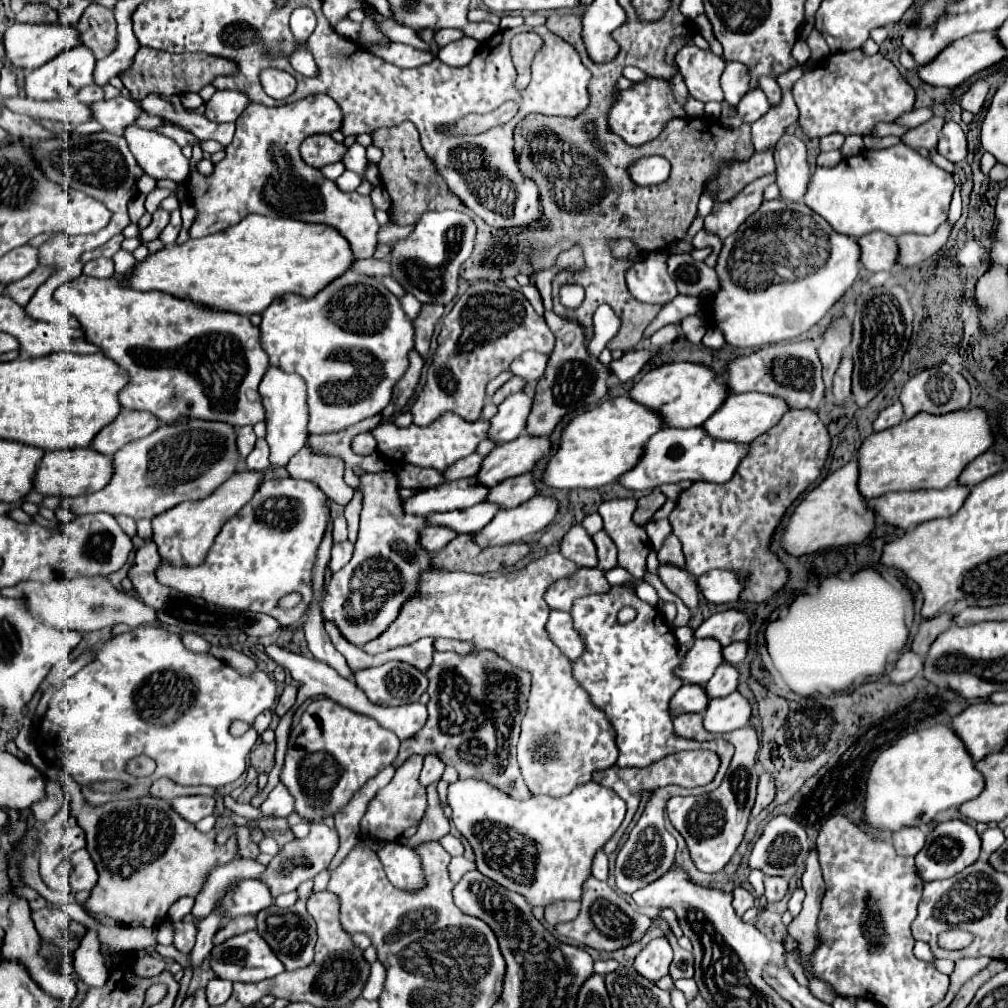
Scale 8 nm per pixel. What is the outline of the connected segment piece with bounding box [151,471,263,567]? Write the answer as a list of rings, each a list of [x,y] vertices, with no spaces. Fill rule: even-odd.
[[[243,471],[243,473],[233,473],[213,495],[209,495],[203,501],[185,501],[163,515],[157,515],[153,523],[153,541],[159,547],[161,559],[173,563],[173,567],[197,567],[205,563],[207,551],[211,549],[217,533],[221,531],[223,523],[235,515],[257,491],[261,485],[263,473],[257,471]]]

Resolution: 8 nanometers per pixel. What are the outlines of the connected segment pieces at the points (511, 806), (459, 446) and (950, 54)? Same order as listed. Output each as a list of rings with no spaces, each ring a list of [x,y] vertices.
[[[459,779],[449,785],[447,799],[453,809],[453,825],[475,851],[477,869],[485,877],[497,881],[501,887],[523,895],[531,907],[549,907],[557,901],[581,901],[583,883],[591,875],[593,857],[611,839],[625,817],[623,799],[619,799],[615,791],[593,781],[575,787],[569,795],[559,799],[539,795],[519,801],[497,787],[491,787],[489,783],[477,779]]]
[[[447,411],[447,415],[441,415],[435,423],[431,423],[427,427],[409,425],[409,427],[401,429],[395,423],[387,421],[387,423],[377,425],[371,433],[377,439],[377,451],[383,453],[387,459],[405,461],[405,463],[411,463],[417,467],[431,467],[431,469],[443,471],[457,459],[471,455],[475,451],[477,443],[485,439],[487,427],[489,427],[487,421],[469,423],[465,419],[459,419],[459,415],[451,415],[451,411]]]
[[[983,31],[983,33],[971,33],[963,39],[957,39],[955,43],[951,43],[947,49],[943,49],[931,63],[929,67],[917,67],[917,73],[919,77],[933,85],[933,87],[957,87],[961,85],[965,79],[969,79],[971,75],[983,71],[985,67],[993,65],[993,63],[999,63],[1003,57],[1005,57],[1005,47],[997,41],[995,33],[993,31]]]

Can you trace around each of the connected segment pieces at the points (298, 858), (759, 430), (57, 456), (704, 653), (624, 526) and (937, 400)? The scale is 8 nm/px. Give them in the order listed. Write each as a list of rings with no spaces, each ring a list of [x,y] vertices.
[[[313,823],[311,825],[311,833],[305,839],[295,839],[291,843],[287,843],[279,855],[273,857],[273,861],[267,865],[265,873],[261,875],[261,881],[267,883],[271,887],[273,897],[281,895],[281,893],[291,893],[295,891],[303,881],[307,879],[315,879],[317,873],[321,873],[323,869],[327,869],[327,865],[331,863],[331,859],[335,857],[339,849],[339,835],[333,827],[327,827],[323,823]]]
[[[733,393],[727,397],[723,407],[719,411],[715,411],[715,415],[711,415],[707,419],[707,423],[703,423],[703,429],[707,431],[707,435],[713,435],[713,439],[749,443],[755,437],[769,431],[775,423],[779,423],[779,419],[787,413],[787,409],[789,409],[787,403],[779,397],[771,397],[771,395],[763,395],[763,393],[737,393],[737,395]]]
[[[91,447],[69,449],[69,451],[45,451],[33,477],[33,489],[41,495],[55,495],[55,497],[87,495],[103,489],[109,483],[111,473],[113,473],[111,457],[99,455]]]
[[[699,639],[685,653],[675,675],[679,675],[685,685],[705,685],[721,663],[721,645],[715,639]]]
[[[611,499],[601,503],[599,515],[603,517],[607,535],[615,541],[619,549],[619,565],[625,567],[637,579],[643,579],[645,559],[649,555],[651,541],[643,527],[633,523],[633,511],[637,507],[637,499]]]
[[[947,363],[921,371],[901,391],[901,403],[905,409],[905,419],[911,419],[913,415],[917,415],[921,411],[931,413],[931,415],[945,415],[951,411],[965,409],[969,403],[969,397],[971,397],[969,383],[965,381],[965,377],[961,373],[951,371],[951,367]]]

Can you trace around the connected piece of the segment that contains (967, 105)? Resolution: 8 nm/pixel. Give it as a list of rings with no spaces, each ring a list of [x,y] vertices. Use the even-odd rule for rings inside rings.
[[[987,79],[975,81],[969,87],[969,91],[961,97],[961,109],[967,109],[973,115],[977,115],[981,111],[981,107],[983,107],[983,101],[987,97],[987,91],[989,91],[989,81]]]

